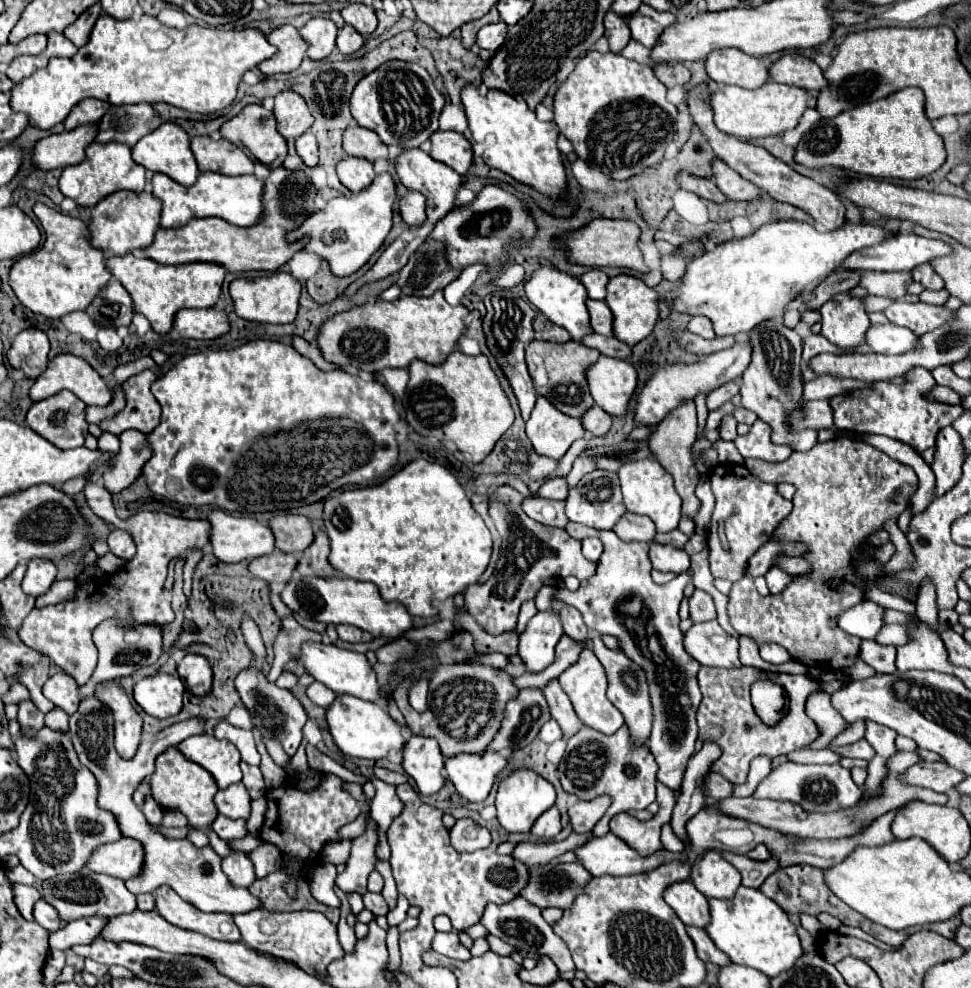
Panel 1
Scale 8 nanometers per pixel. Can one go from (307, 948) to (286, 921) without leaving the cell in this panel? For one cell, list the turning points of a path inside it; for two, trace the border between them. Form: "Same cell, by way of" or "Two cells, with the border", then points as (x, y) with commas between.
Same cell, by way of (298, 937)

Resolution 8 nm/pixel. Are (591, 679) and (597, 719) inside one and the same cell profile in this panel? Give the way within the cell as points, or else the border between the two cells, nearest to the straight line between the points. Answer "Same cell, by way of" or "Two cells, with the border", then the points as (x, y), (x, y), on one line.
Same cell, by way of (579, 699)

